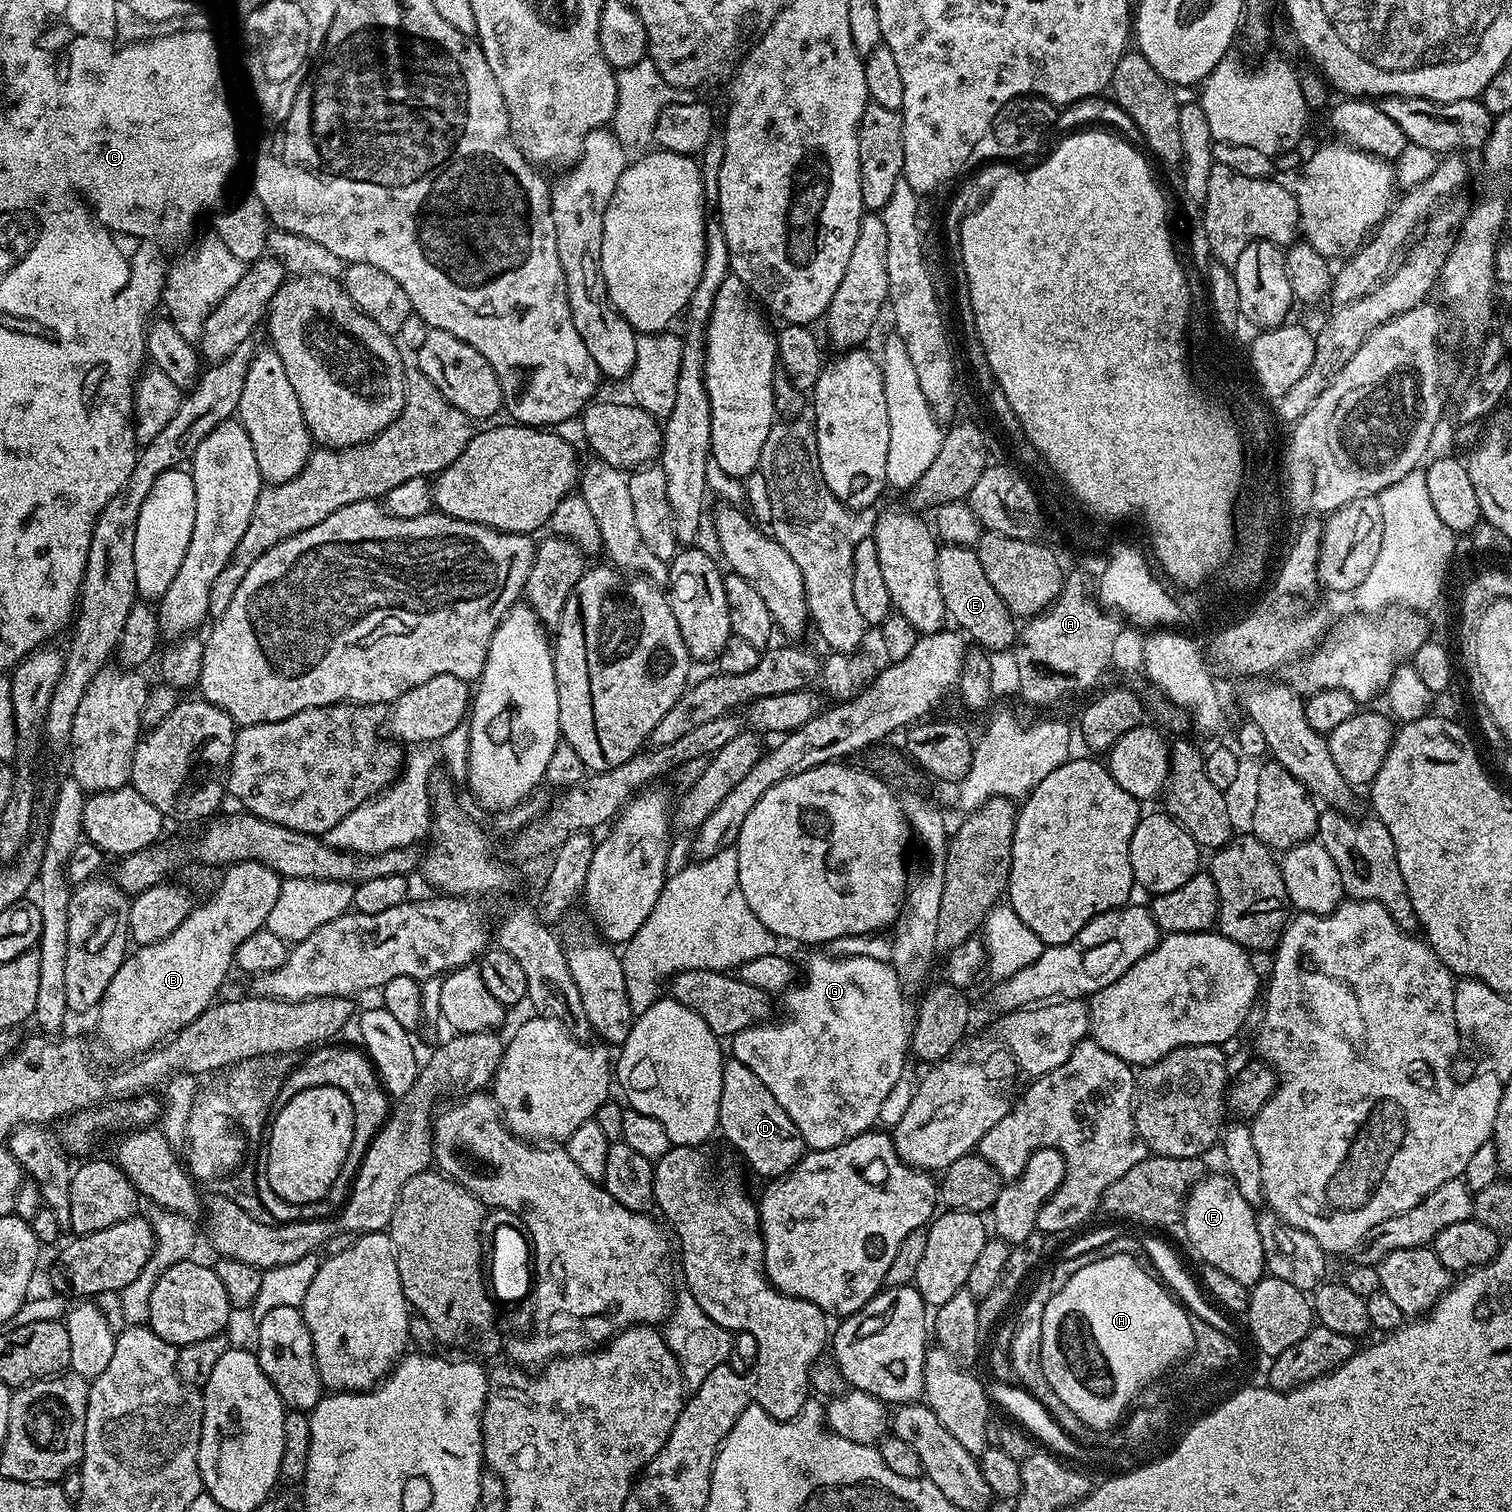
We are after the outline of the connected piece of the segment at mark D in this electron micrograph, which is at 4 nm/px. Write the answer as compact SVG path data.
M734 1058L725 1059L722 1070L718 1132L744 1155L745 1162L758 1175L768 1176L764 1178L786 1175L799 1164L806 1151L798 1126L794 1126L794 1122L790 1122L790 1114L778 1106L778 1098L762 1086L762 1078L758 1078L750 1066L742 1066L742 1062Z

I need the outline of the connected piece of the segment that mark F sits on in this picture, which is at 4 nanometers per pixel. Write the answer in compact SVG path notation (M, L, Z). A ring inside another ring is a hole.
M1208 1174L1197 1180L1184 1198L1182 1229L1204 1264L1223 1270L1230 1274L1230 1278L1251 1286L1266 1274L1262 1239L1256 1225L1257 1215L1257 1209L1242 1198L1230 1175Z

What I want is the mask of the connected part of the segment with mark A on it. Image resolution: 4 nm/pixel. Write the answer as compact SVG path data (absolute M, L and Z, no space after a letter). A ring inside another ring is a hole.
M1069 575L1064 582L1064 589L1058 598L1037 616L1031 617L1028 624L1019 629L1014 645L1016 652L1016 680L1020 683L1020 696L1032 704L1048 704L1067 692L1076 692L1079 688L1088 688L1112 663L1114 640L1122 629L1122 624L1115 620L1111 611L1105 610L1094 599L1093 593L1078 577Z

